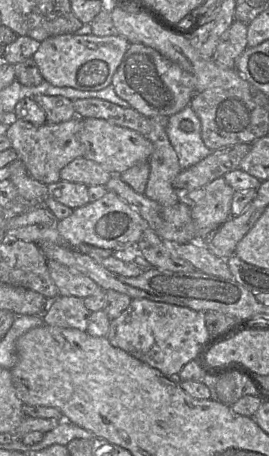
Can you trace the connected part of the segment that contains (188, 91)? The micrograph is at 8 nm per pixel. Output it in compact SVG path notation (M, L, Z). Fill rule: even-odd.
M130 43L111 81L116 94L150 118L171 116L190 105L195 95L194 77L155 49L141 43Z

